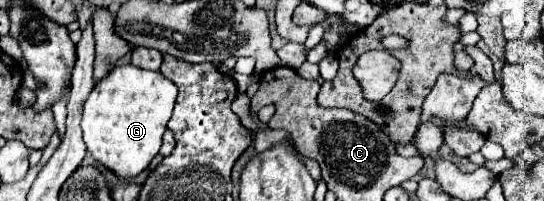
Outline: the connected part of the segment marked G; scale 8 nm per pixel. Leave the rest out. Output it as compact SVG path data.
M133 64L117 66L93 88L85 102L81 128L87 152L117 176L135 178L157 156L175 98L177 86L161 72L141 70Z

